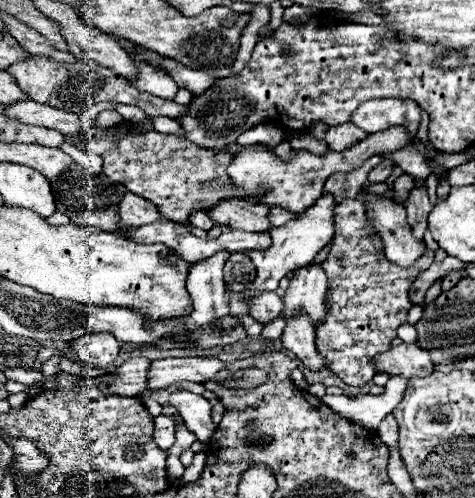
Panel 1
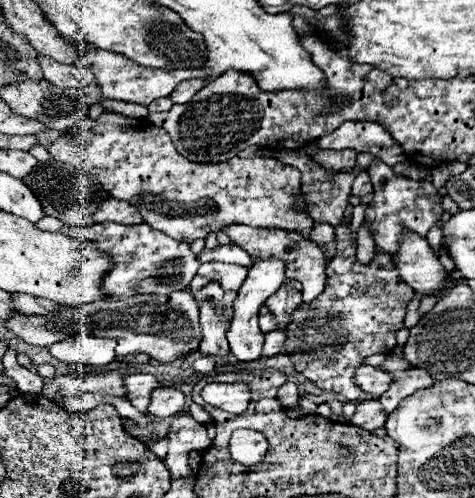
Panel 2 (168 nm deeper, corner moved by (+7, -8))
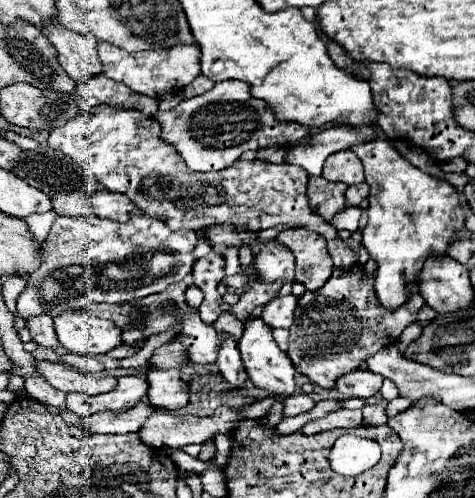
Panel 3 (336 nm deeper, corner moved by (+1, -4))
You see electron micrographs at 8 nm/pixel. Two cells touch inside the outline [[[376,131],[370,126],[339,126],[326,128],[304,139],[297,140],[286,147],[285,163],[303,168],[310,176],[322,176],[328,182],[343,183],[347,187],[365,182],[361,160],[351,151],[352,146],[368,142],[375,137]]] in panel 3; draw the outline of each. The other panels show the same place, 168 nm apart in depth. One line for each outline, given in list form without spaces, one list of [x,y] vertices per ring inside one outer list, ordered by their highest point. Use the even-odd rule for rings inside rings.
[[[370,126],[326,128],[286,147],[285,163],[303,168],[310,176],[322,176],[327,157],[368,142],[376,131]]]
[[[351,149],[328,156],[322,168],[322,177],[328,182],[343,183],[347,187],[365,182],[362,162]]]

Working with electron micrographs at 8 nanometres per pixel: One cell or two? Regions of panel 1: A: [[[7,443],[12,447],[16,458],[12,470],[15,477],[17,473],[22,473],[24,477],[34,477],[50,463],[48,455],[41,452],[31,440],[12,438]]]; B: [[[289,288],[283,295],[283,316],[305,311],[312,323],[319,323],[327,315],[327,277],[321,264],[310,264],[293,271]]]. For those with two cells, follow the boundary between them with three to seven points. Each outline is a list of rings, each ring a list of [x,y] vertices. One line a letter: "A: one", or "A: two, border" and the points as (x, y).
A: one
B: one

